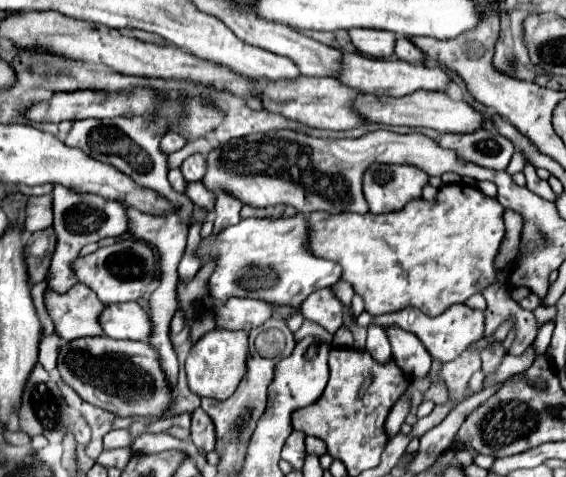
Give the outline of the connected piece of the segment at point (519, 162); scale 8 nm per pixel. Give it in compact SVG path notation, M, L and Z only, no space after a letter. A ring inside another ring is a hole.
M514 152L514 156L512 156L512 160L510 160L510 166L506 168L506 172L512 176L512 174L516 174L516 172L522 172L522 168L526 166L526 158L524 158L524 154L520 154L520 152Z

